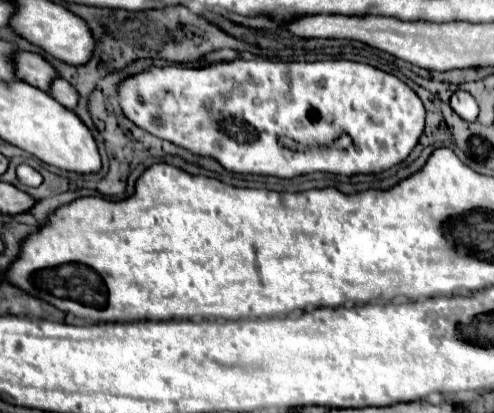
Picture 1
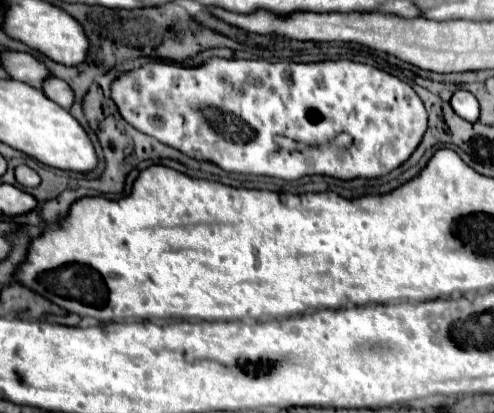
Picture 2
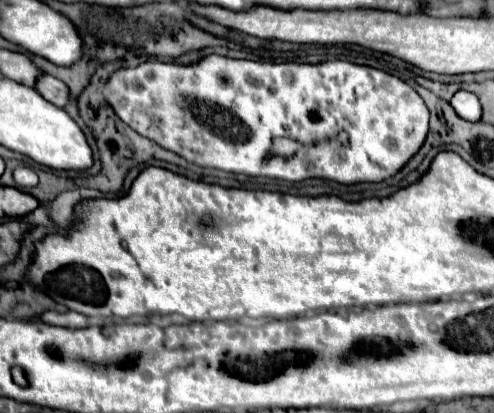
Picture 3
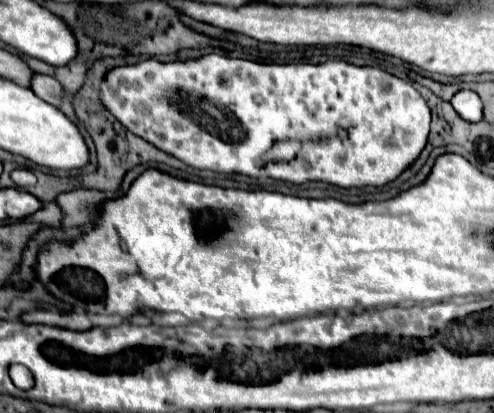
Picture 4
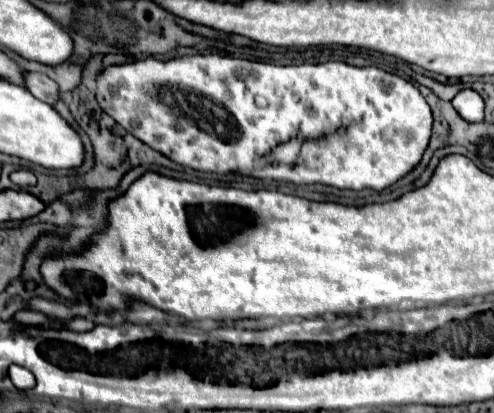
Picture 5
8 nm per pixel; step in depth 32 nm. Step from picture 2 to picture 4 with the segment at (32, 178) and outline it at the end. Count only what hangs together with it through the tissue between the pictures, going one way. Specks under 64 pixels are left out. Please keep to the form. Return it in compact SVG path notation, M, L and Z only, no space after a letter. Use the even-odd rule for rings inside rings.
M16 168L12 172L12 180L16 182L16 186L20 188L26 188L26 186L34 186L36 184L36 176L32 170L26 170L26 168Z

